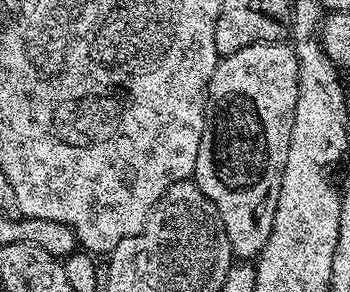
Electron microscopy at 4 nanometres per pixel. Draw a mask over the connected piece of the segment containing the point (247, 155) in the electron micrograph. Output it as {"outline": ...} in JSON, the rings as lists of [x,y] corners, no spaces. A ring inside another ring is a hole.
{"outline":[[[276,42],[274,44],[254,44],[245,46],[245,50],[237,50],[231,56],[220,59],[219,65],[213,70],[213,74],[207,83],[207,99],[203,102],[205,110],[205,126],[201,134],[201,146],[197,150],[197,166],[193,182],[217,206],[221,222],[225,226],[225,234],[231,243],[231,251],[239,258],[258,257],[259,251],[269,242],[269,230],[273,230],[273,214],[277,210],[277,198],[281,194],[283,175],[285,174],[285,161],[289,159],[289,142],[293,134],[293,114],[297,106],[297,62],[295,49],[290,43]]]}

